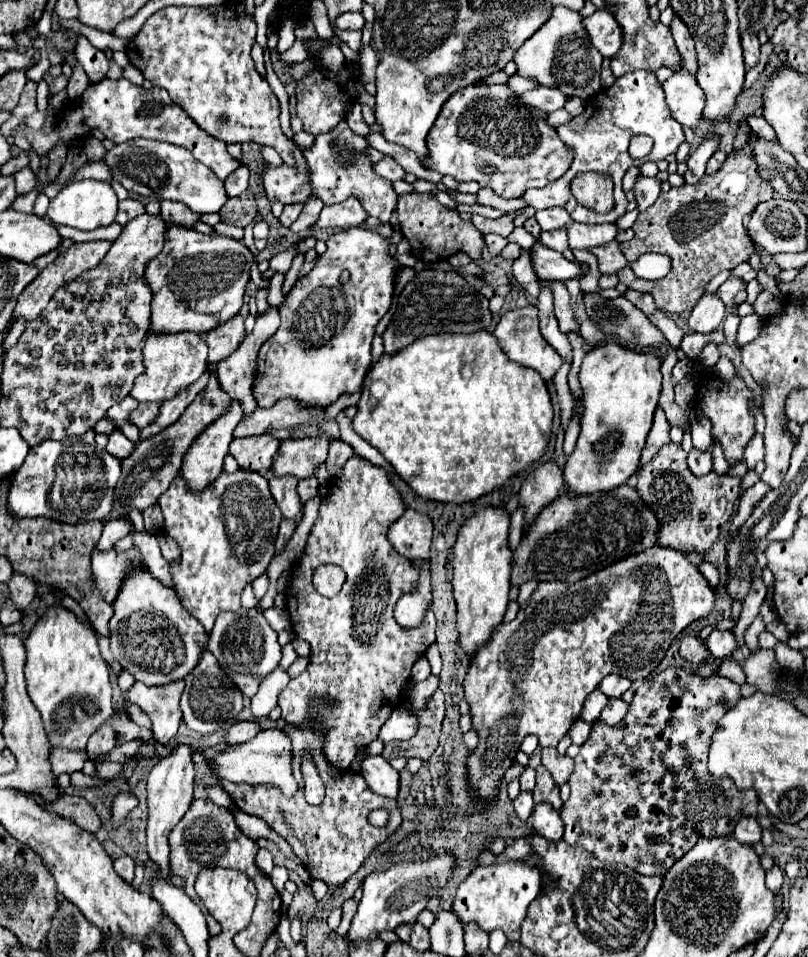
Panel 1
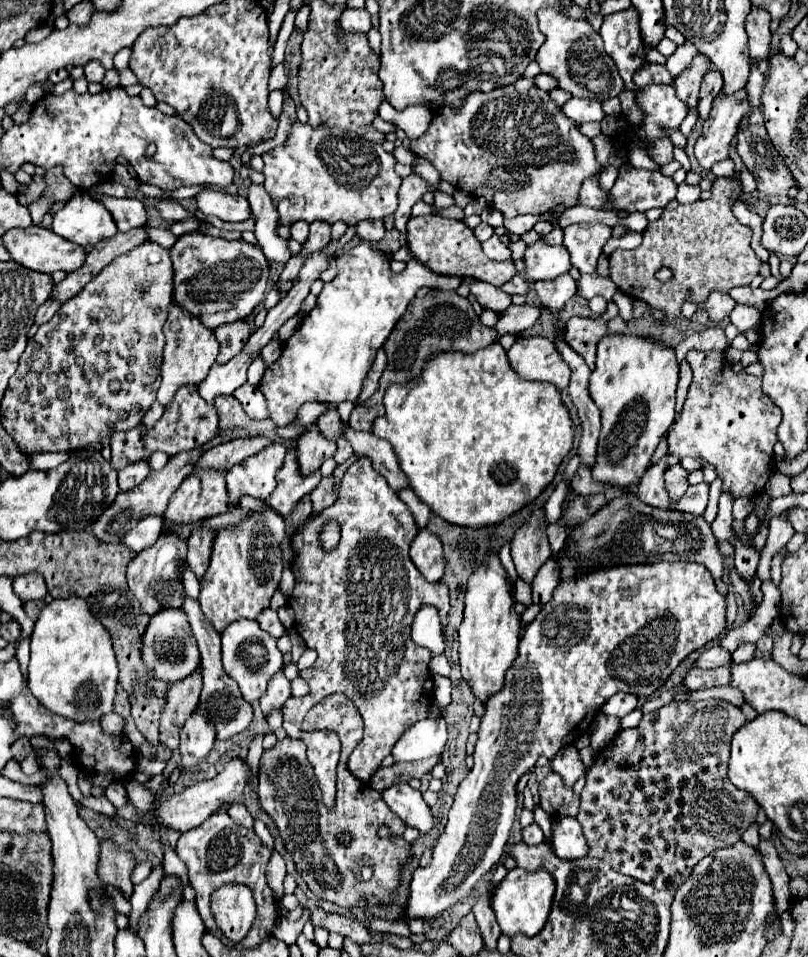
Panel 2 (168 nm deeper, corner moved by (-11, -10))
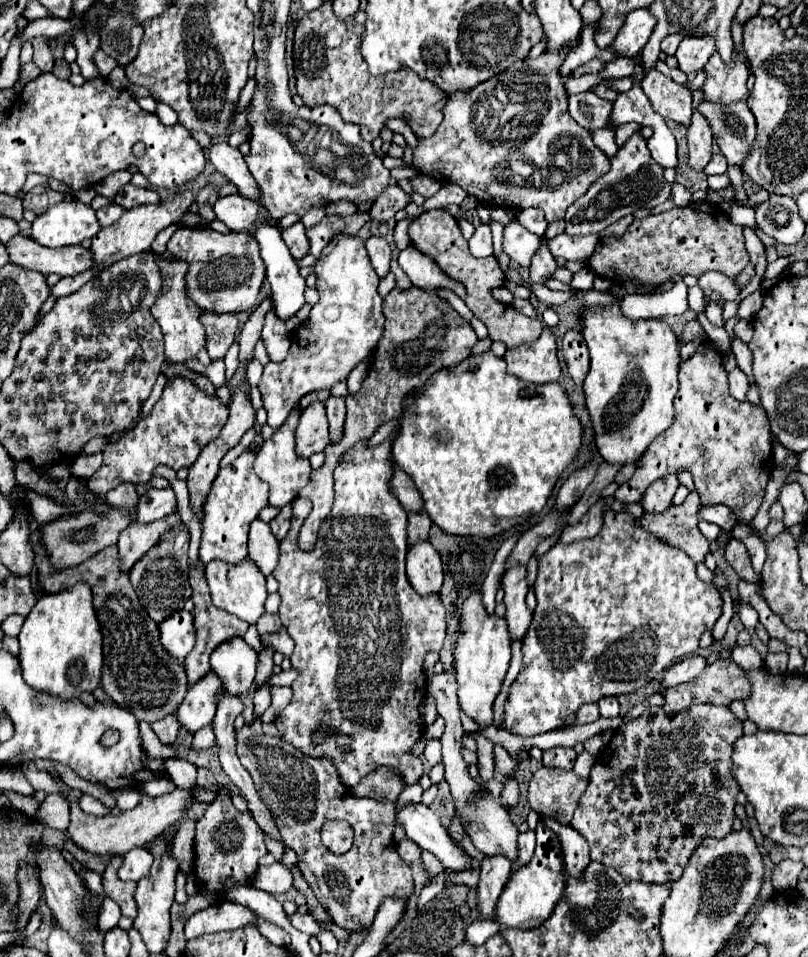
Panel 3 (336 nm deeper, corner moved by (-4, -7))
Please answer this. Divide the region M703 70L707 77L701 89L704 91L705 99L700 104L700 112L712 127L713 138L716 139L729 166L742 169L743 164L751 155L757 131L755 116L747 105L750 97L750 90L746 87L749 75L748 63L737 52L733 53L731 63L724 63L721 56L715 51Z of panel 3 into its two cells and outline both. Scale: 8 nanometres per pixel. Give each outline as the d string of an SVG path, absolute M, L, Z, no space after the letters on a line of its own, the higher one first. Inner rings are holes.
M715 51L703 70L707 77L701 90L708 103L721 107L747 103L750 97L750 90L746 87L749 69L742 55L734 52L731 63L724 63Z
M704 99L699 109L712 127L713 138L729 166L742 169L751 155L757 131L755 116L747 103L721 107Z

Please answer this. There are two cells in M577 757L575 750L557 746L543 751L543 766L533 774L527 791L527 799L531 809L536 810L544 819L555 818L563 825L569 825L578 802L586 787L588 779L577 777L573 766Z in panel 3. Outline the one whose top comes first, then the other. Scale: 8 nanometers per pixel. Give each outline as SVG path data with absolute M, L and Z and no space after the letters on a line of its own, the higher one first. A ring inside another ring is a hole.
M557 746L543 751L543 766L556 768L564 771L573 771L577 757L575 750L569 747Z
M542 766L530 780L527 799L531 809L536 810L540 817L555 818L560 824L569 825L586 787L588 787L588 779L577 777L574 771Z

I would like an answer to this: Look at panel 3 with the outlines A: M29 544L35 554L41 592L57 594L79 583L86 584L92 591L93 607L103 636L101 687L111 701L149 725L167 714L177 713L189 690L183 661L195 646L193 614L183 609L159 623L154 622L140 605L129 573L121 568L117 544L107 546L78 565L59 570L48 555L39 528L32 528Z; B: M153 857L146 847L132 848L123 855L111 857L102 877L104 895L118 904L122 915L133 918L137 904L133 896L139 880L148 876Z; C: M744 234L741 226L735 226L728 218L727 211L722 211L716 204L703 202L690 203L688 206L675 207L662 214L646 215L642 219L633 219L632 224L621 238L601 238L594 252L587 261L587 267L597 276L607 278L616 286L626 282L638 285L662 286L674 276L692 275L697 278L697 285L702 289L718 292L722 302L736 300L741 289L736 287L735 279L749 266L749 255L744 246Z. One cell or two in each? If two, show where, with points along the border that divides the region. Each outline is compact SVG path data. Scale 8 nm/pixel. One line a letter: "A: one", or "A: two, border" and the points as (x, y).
A: two, border (157, 623), (160, 645), (169, 655), (182, 661)
B: two, border (123, 855), (123, 859), (117, 869), (117, 875), (121, 879), (137, 882)
C: two, border (697, 278), (708, 270), (717, 270), (734, 279)

